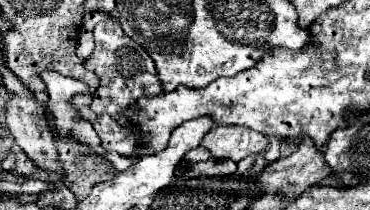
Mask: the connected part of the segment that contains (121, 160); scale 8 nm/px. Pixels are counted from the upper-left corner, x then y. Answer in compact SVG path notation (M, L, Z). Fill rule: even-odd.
M54 71L42 73L40 79L44 81L44 85L46 85L46 89L48 89L48 101L46 101L46 111L48 111L48 113L46 113L46 121L48 121L48 125L54 129L54 135L56 135L56 137L70 137L70 139L74 139L76 143L90 143L90 146L98 154L108 159L119 172L128 170L130 165L134 164L133 157L124 157L115 151L108 152L102 149L100 145L101 141L98 139L92 123L78 113L78 109L76 109L76 105L72 103L72 99L74 99L74 95L78 95L78 93L88 93L88 85L86 85L84 81L78 81L78 79L72 79L72 77L64 77L64 75L54 73Z

